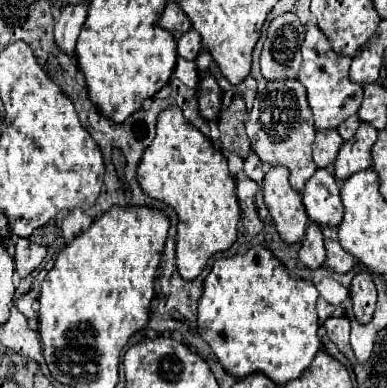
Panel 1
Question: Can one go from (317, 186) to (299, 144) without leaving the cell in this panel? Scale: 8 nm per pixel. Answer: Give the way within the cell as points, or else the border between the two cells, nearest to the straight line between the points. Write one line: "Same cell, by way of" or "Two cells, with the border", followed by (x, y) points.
Two cells, with the border (301, 193), (307, 180), (310, 180), (311, 176), (318, 169)

